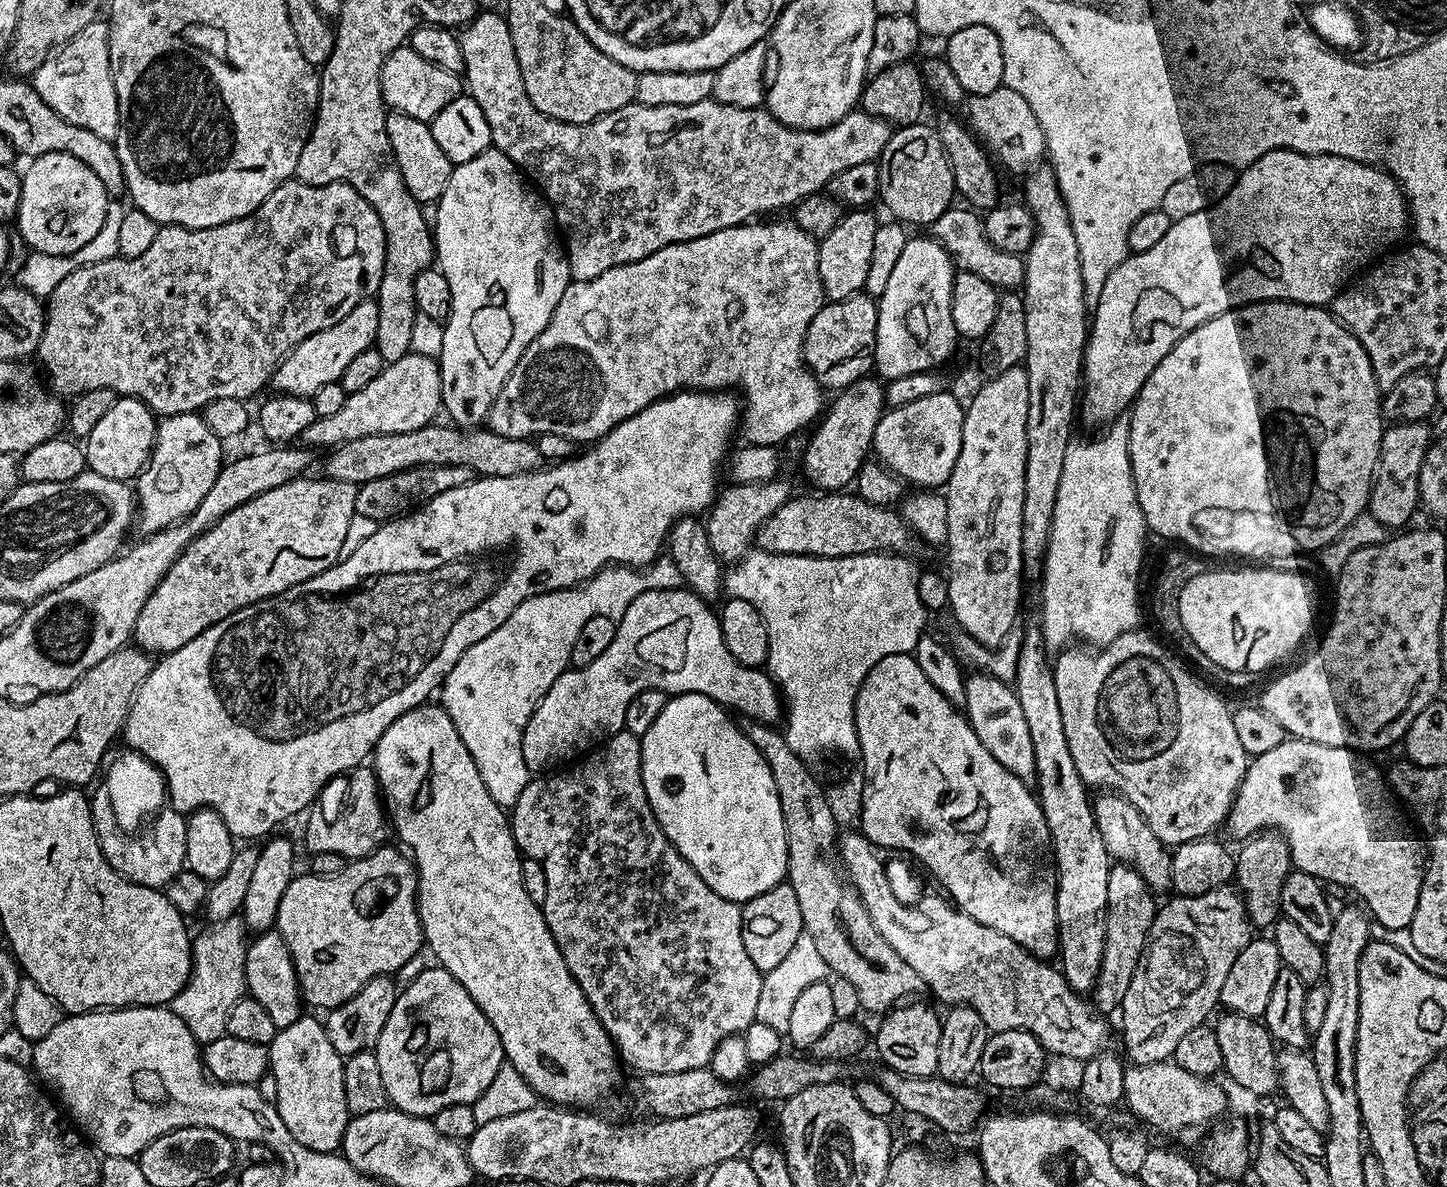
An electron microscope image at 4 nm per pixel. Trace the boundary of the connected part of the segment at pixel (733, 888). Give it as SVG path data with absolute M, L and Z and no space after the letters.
M702 694L673 695L654 726L640 737L640 765L646 798L668 841L698 870L702 882L714 894L722 894L722 898L742 906L750 898L758 898L758 894L785 883L788 847L774 774L770 774L770 766L766 766L758 746L746 738L743 727L727 715L731 716L715 700Z

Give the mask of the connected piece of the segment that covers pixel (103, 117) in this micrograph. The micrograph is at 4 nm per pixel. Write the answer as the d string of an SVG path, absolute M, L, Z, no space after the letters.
M97 18L87 24L73 40L60 45L38 70L30 77L32 89L66 122L82 126L98 134L98 138L115 141L120 129L118 114L118 94L114 61L110 58L108 45L108 26L103 19Z

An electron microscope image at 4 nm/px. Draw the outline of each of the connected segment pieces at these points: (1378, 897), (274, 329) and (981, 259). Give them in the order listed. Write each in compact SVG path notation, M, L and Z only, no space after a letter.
M1285 738L1282 746L1274 746L1274 750L1269 750L1266 754L1258 754L1256 757L1249 759L1248 773L1244 775L1244 781L1240 784L1240 791L1236 794L1236 801L1232 804L1232 811L1228 813L1226 829L1228 828L1230 835L1240 836L1239 838L1255 836L1257 832L1264 829L1280 833L1288 844L1288 849L1292 855L1292 863L1299 871L1310 874L1321 882L1328 884L1334 882L1344 888L1353 888L1364 899L1362 901L1363 907L1370 913L1371 919L1381 923L1382 926L1389 927L1390 930L1411 929L1414 910L1418 910L1418 894L1422 890L1426 867L1422 840L1420 844L1419 838L1400 821L1400 816L1396 813L1397 805L1395 803L1392 805L1390 801L1384 800L1382 793L1376 792L1375 782L1366 773L1360 772L1360 764L1356 759L1358 759L1357 753L1350 748L1322 746L1318 742L1310 742L1309 740Z
M293 178L279 184L251 214L240 220L209 228L183 228L177 224L161 226L158 238L154 238L154 243L142 254L119 255L106 262L73 267L66 278L58 282L51 296L47 297L44 329L34 356L35 359L40 359L41 366L48 371L47 383L51 391L64 398L75 398L81 392L109 388L120 396L133 396L136 400L141 400L160 418L200 412L218 398L238 398L248 402L255 392L260 392L264 386L266 388L269 385L276 367L294 350L294 346L298 346L298 342L310 338L310 334L318 334L318 330L326 330L342 322L342 318L346 318L346 314L350 314L354 306L375 297L382 282L385 262L386 238L382 222L374 206L370 206L370 202L366 202L366 198L358 194L358 190L354 190L349 184L310 186Z
M968 206L950 207L946 214L942 214L942 218L931 224L930 235L948 251L957 269L978 274L978 278L986 278L986 282L990 282L998 290L1016 290L1023 285L1023 259L1006 250L998 250L998 246L994 246L990 238L986 238L984 222L979 211Z

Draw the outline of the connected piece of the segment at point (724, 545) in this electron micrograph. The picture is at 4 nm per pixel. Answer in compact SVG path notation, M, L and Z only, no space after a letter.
M775 478L764 483L755 484L736 484L732 482L727 485L729 488L725 492L723 489L717 495L706 516L710 546L717 560L721 562L735 562L748 555L756 539L756 531L762 526L762 522L766 522L766 518L770 518L770 514L774 514L774 510L778 510L778 506L782 506L793 495L794 489L782 479Z

